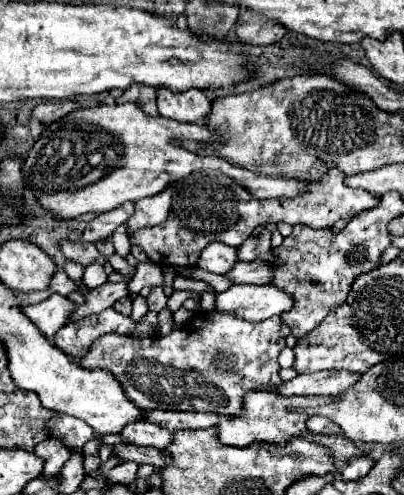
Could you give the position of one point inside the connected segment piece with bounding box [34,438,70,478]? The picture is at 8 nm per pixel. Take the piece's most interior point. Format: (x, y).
(55, 454)

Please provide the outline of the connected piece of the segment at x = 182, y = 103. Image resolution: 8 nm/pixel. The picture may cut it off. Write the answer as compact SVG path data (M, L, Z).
M158 88L158 112L164 118L178 122L202 122L210 114L210 100L202 90L186 90L172 94L166 88Z

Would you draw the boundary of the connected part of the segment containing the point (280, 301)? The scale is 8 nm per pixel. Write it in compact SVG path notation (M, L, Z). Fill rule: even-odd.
M232 284L226 292L216 296L216 310L236 312L248 322L262 322L272 316L282 316L282 312L288 312L292 306L294 298L272 284Z

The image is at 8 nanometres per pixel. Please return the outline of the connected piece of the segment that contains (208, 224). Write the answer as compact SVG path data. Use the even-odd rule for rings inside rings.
M332 168L322 180L310 182L310 190L298 198L276 198L276 200L254 200L248 190L238 186L232 178L222 172L210 170L190 174L182 182L174 184L176 194L172 196L172 214L168 220L154 228L138 230L130 242L142 246L148 258L158 266L196 266L202 248L210 242L226 242L228 246L240 246L252 232L262 224L304 224L310 228L332 228L338 220L350 220L358 212L376 208L380 200L364 190L354 190L344 184L346 174Z

